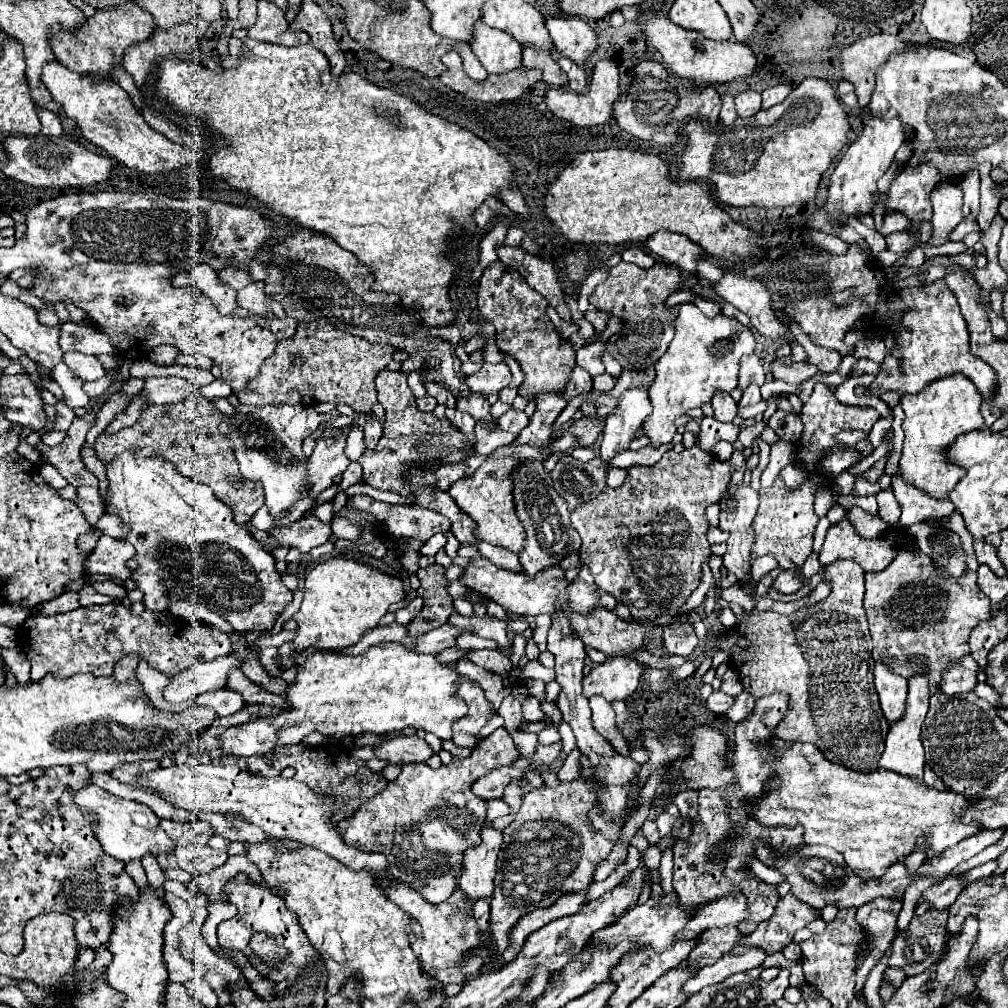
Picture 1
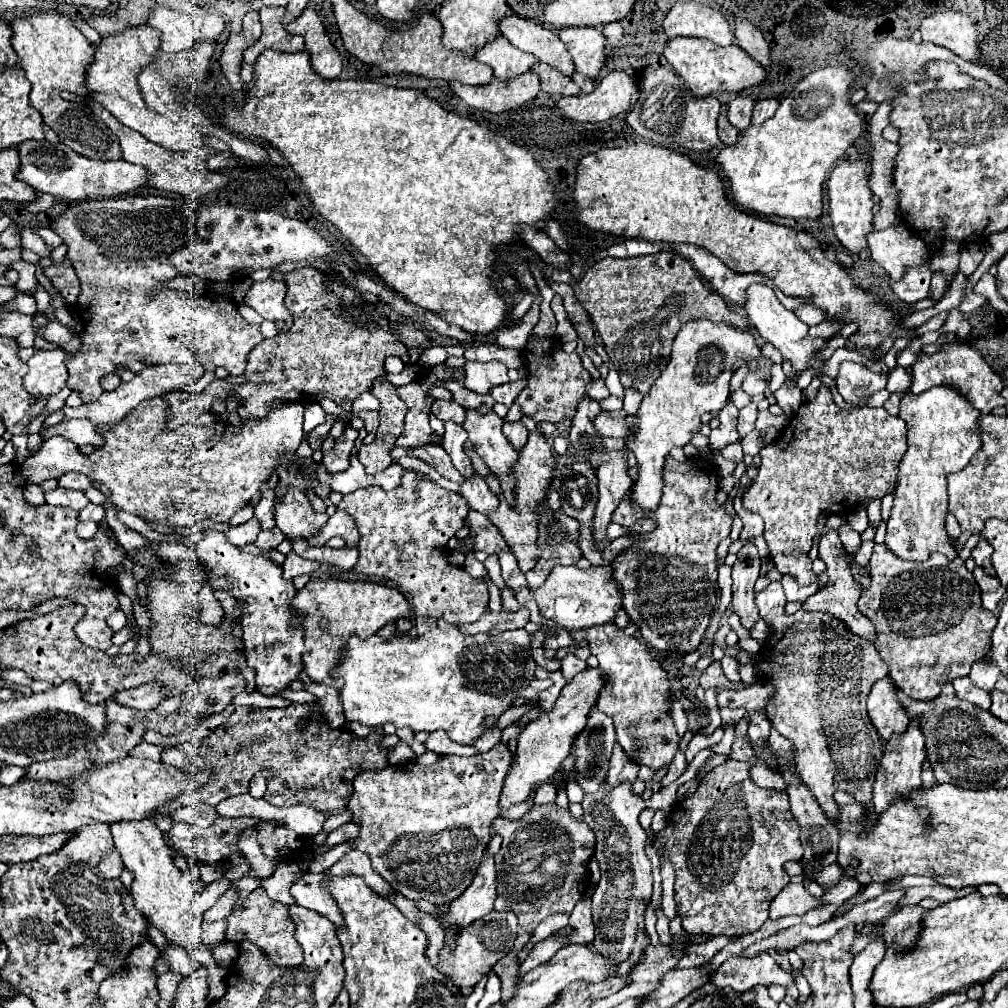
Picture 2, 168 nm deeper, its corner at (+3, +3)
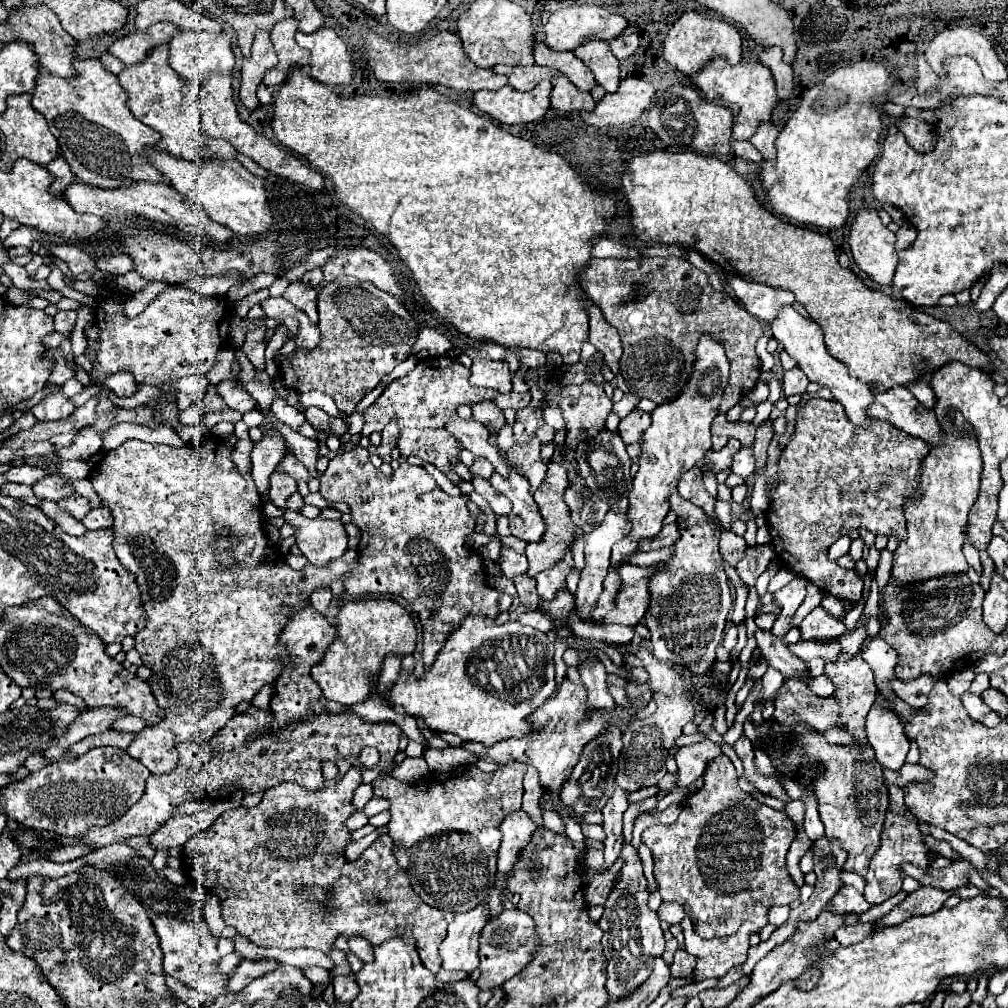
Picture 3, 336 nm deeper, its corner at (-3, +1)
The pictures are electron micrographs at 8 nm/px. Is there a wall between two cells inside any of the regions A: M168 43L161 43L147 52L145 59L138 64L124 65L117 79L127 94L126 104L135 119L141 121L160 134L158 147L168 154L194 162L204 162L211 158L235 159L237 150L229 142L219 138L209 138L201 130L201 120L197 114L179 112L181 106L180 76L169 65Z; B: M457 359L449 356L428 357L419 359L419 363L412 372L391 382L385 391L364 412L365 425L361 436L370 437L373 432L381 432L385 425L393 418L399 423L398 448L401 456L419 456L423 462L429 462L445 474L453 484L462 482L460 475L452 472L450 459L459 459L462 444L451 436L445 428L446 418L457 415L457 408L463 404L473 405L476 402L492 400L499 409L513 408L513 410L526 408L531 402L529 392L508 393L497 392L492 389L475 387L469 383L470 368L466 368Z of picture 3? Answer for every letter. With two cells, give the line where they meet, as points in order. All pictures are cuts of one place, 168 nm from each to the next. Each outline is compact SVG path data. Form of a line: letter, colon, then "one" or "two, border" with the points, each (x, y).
A: one
B: one

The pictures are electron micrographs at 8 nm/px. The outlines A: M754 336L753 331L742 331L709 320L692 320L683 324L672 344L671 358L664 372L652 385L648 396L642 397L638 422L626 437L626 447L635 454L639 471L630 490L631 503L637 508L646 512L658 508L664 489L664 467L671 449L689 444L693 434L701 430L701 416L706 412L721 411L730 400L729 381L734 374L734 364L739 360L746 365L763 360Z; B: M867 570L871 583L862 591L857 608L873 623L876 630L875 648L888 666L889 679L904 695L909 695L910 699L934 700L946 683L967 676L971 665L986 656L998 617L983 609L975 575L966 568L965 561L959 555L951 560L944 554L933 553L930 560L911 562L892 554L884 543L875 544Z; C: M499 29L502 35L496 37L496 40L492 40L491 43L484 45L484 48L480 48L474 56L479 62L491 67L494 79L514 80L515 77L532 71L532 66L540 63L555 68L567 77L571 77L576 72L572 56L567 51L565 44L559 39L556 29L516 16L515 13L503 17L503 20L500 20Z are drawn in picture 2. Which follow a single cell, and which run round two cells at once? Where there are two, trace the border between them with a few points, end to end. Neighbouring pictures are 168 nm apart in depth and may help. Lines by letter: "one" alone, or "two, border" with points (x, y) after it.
A: one
B: one
C: two, border (502, 35), (516, 47), (533, 54), (540, 62)

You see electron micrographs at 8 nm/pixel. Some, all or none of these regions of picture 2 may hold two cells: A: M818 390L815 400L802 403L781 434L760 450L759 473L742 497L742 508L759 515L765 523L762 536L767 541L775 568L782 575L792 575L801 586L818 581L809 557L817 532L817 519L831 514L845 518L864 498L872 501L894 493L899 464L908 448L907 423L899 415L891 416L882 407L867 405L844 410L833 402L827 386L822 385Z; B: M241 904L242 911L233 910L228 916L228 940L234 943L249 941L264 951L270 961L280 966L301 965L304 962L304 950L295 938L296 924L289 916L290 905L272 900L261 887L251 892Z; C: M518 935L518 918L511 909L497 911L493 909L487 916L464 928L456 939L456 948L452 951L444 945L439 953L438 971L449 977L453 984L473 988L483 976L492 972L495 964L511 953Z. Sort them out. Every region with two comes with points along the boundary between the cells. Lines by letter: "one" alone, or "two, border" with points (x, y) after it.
A: one
B: one
C: one

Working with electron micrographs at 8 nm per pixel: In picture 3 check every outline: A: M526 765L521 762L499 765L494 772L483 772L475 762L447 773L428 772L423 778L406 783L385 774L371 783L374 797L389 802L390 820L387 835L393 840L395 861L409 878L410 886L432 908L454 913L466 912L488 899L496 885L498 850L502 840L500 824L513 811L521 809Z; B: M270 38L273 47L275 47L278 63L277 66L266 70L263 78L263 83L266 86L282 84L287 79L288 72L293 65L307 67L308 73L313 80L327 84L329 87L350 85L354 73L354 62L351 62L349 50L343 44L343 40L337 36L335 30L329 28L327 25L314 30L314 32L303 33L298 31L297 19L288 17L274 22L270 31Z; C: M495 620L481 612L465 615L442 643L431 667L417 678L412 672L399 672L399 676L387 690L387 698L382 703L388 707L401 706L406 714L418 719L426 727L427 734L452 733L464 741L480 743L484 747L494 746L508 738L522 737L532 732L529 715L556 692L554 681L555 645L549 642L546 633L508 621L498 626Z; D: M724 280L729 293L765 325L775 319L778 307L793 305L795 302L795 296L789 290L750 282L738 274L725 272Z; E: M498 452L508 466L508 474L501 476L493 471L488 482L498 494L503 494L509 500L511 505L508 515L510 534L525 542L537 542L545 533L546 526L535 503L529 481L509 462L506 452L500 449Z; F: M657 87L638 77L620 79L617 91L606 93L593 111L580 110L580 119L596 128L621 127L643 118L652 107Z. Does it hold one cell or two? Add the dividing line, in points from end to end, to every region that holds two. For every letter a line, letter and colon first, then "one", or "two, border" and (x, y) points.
A: one
B: two, border (297, 30), (294, 33), (294, 39), (305, 47), (309, 53), (307, 66)
C: one
D: one
E: one
F: one

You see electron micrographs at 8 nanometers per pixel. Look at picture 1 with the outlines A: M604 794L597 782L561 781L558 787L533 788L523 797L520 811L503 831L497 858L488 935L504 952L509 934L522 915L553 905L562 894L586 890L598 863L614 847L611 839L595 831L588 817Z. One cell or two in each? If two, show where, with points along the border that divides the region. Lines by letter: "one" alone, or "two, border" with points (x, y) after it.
A: one

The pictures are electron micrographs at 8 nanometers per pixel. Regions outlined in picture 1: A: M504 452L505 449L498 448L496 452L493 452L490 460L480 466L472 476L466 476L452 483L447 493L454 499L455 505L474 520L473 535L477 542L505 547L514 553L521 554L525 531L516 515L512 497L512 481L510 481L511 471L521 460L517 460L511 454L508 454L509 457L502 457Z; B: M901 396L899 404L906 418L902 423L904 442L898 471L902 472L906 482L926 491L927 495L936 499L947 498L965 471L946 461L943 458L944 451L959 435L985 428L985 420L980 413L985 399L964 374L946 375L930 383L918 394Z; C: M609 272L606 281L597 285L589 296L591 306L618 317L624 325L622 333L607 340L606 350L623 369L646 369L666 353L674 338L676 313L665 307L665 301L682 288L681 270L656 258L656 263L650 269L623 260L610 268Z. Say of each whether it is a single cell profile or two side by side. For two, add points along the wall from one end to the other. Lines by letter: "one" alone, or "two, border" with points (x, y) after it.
A: one
B: one
C: one

